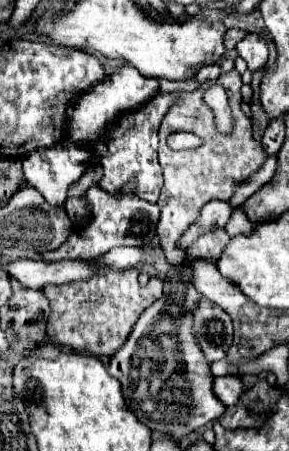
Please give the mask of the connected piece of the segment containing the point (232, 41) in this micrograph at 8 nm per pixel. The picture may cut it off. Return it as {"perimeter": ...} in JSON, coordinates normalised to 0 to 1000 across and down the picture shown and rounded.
{"perimeter":[[[824,62],[792,64],[775,80],[775,98],[782,109],[792,111],[810,109],[817,95],[824,95],[824,91],[841,86],[855,73],[858,69],[841,64],[824,64]]]}

